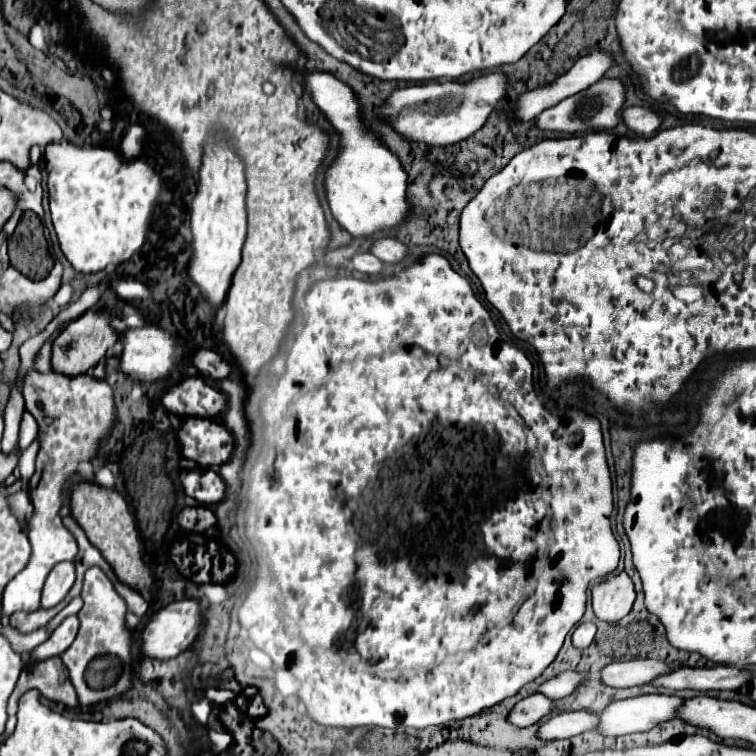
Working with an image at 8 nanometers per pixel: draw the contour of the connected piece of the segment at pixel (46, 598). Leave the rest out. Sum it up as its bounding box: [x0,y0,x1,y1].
[41,563,75,609]

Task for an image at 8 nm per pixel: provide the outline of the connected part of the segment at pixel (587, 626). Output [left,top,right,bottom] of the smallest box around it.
[573,623,595,649]

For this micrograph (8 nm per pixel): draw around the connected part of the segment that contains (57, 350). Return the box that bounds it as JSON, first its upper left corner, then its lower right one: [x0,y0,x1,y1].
[53,309,119,375]

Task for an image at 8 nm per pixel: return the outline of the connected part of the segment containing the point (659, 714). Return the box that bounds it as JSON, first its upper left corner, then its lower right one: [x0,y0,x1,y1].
[597,695,685,737]

